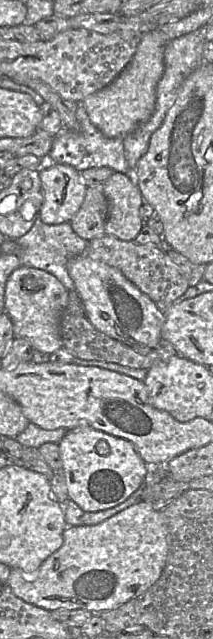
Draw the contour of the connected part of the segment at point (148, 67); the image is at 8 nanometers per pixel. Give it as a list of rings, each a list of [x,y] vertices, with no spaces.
[[[159,30],[143,34],[135,54],[121,73],[109,85],[83,100],[90,121],[104,136],[124,138],[152,116],[157,84],[164,71],[164,51],[169,41]]]

